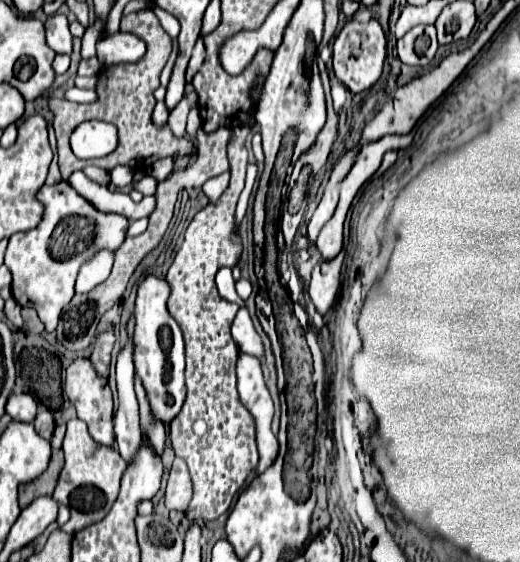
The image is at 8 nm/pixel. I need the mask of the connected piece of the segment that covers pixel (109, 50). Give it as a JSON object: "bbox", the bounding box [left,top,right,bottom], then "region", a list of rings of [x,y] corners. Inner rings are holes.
{"bbox":[97,30,145,70],"region":[[[121,30],[107,36],[107,40],[97,42],[97,58],[103,70],[115,64],[137,62],[141,54],[145,54],[145,42],[139,36]]]}

